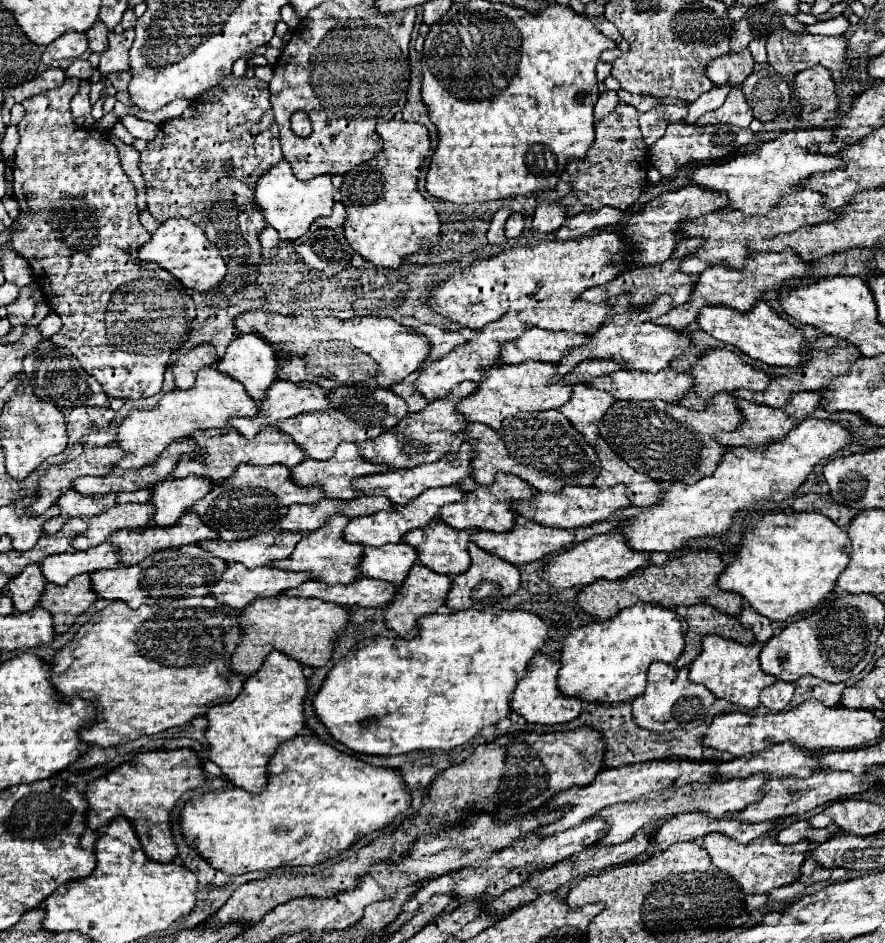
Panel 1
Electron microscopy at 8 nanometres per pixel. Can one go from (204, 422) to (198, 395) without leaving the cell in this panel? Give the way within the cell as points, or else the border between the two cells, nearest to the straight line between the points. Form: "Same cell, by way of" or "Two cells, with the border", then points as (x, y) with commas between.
Same cell, by way of (200, 409)

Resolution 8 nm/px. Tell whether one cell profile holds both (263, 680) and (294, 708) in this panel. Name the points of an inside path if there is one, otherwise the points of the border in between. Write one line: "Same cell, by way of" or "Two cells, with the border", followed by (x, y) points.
Same cell, by way of (268, 705)

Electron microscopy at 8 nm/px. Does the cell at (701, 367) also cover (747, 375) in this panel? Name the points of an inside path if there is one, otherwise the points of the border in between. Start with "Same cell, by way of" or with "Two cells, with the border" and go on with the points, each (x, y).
Same cell, by way of (708, 376)

